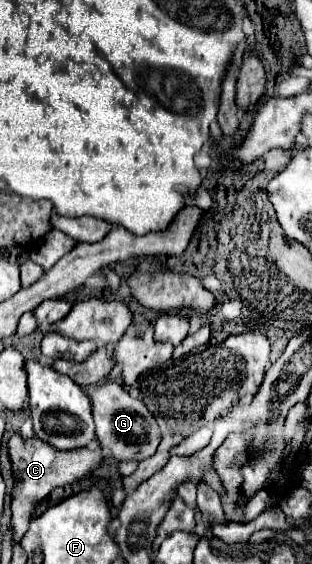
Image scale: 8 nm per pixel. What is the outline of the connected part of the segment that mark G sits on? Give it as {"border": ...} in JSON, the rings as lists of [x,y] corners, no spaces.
{"border":[[[109,380],[87,388],[93,420],[95,420],[95,434],[97,442],[105,452],[111,452],[117,460],[145,460],[153,456],[161,442],[161,430],[153,418],[153,414],[145,408],[145,404],[137,398],[131,398],[123,386]]]}

